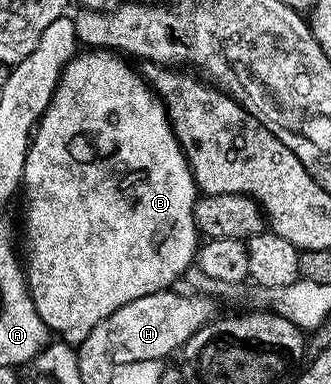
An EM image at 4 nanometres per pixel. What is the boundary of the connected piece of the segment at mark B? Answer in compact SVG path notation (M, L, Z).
M91 48L67 61L55 86L54 96L51 97L37 127L39 150L28 149L27 159L23 165L22 185L25 190L27 186L27 219L23 222L23 238L27 241L27 287L31 291L33 304L36 305L41 320L47 322L52 333L72 346L78 346L86 340L89 332L117 309L137 298L174 287L174 282L190 268L191 264L193 266L201 246L199 226L195 223L195 200L199 197L199 189L183 153L183 146L171 127L164 102L157 94L151 92L144 80L137 76L121 55L103 49L107 48Z

